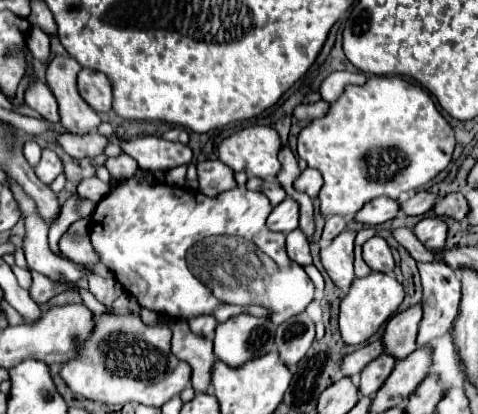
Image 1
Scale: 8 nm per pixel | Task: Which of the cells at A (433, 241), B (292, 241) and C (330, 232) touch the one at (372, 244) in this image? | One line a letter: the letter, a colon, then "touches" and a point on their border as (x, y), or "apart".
A: apart
B: apart
C: apart

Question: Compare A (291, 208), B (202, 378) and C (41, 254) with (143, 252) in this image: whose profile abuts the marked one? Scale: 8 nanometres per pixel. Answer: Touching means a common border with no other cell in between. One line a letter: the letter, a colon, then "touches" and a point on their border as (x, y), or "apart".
A: touches (269, 227)
B: touches (179, 318)
C: touches (107, 267)

